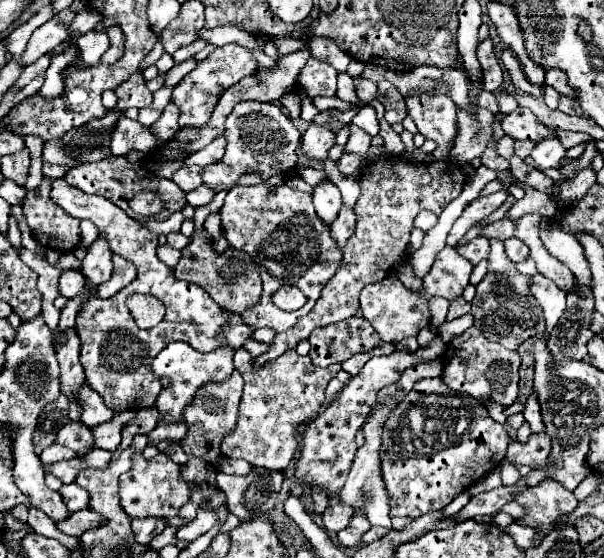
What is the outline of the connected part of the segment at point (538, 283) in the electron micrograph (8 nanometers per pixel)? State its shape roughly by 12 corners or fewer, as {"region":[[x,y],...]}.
{"region":[[542,275],[530,291],[550,334],[566,310],[566,293]]}

